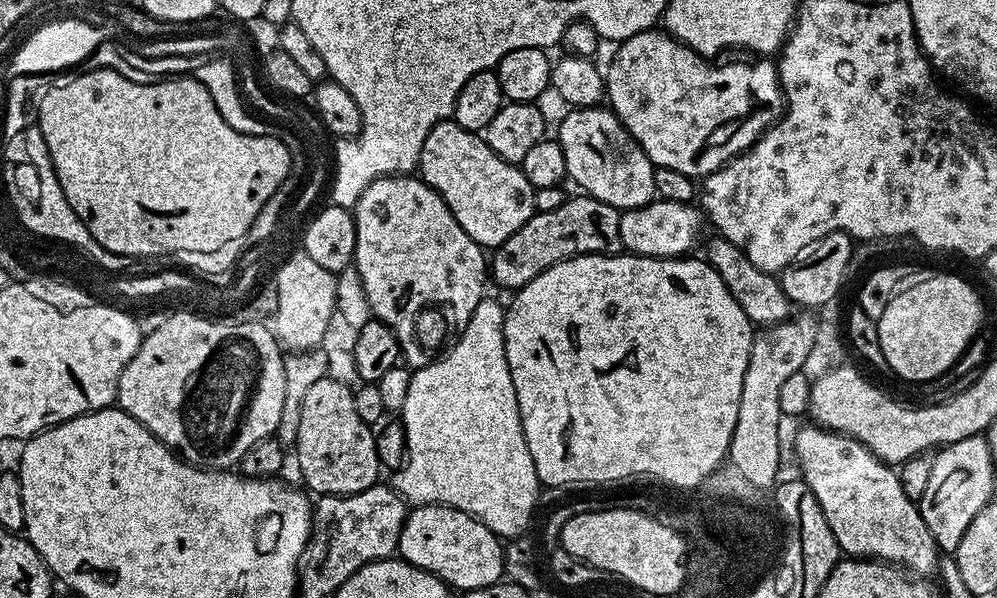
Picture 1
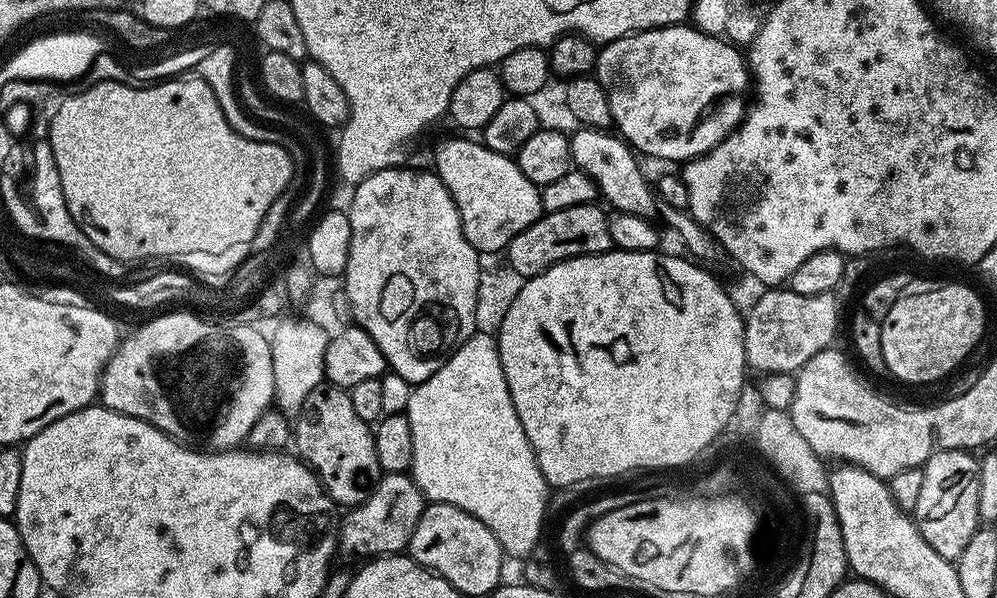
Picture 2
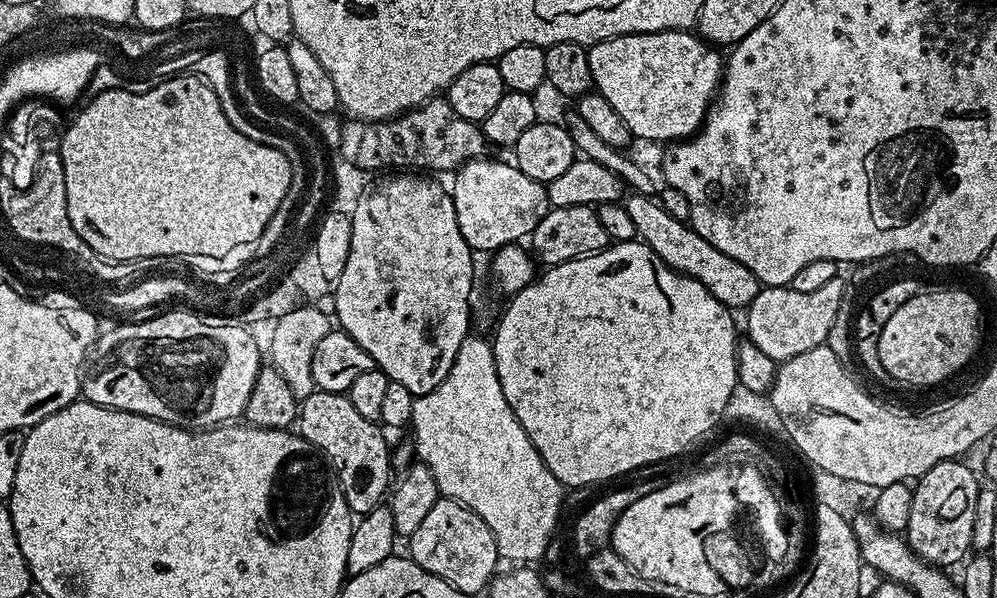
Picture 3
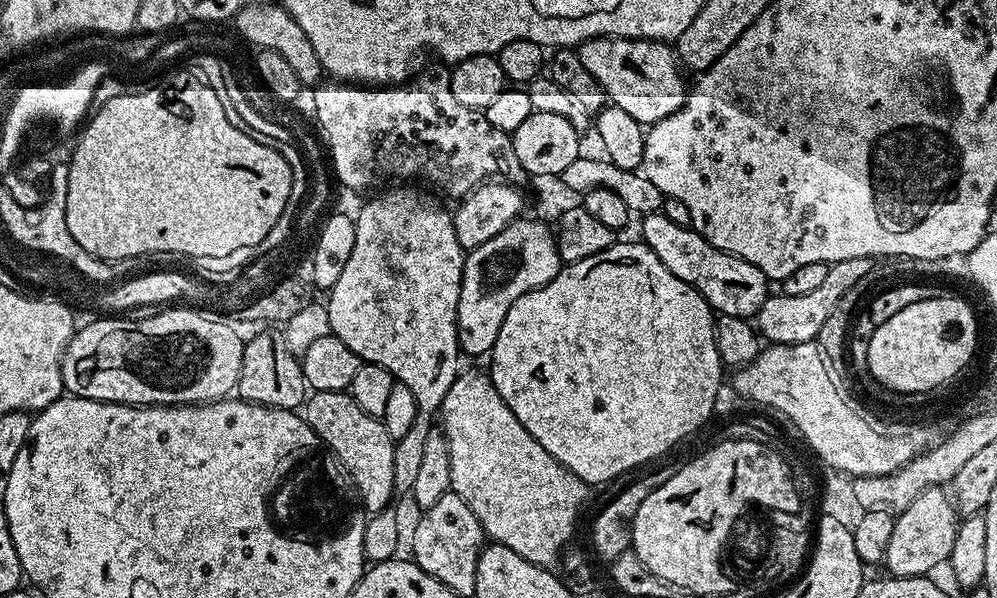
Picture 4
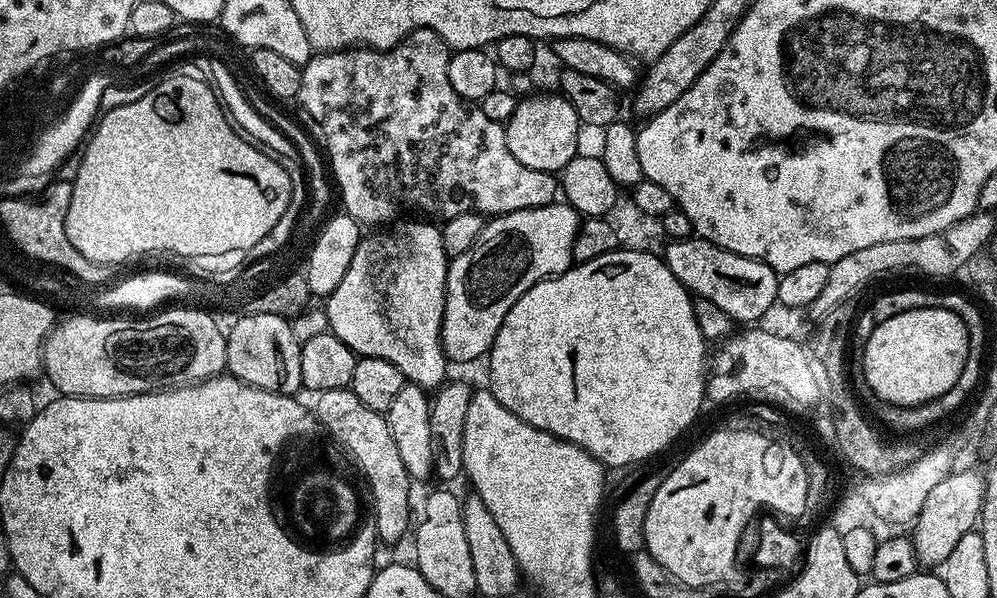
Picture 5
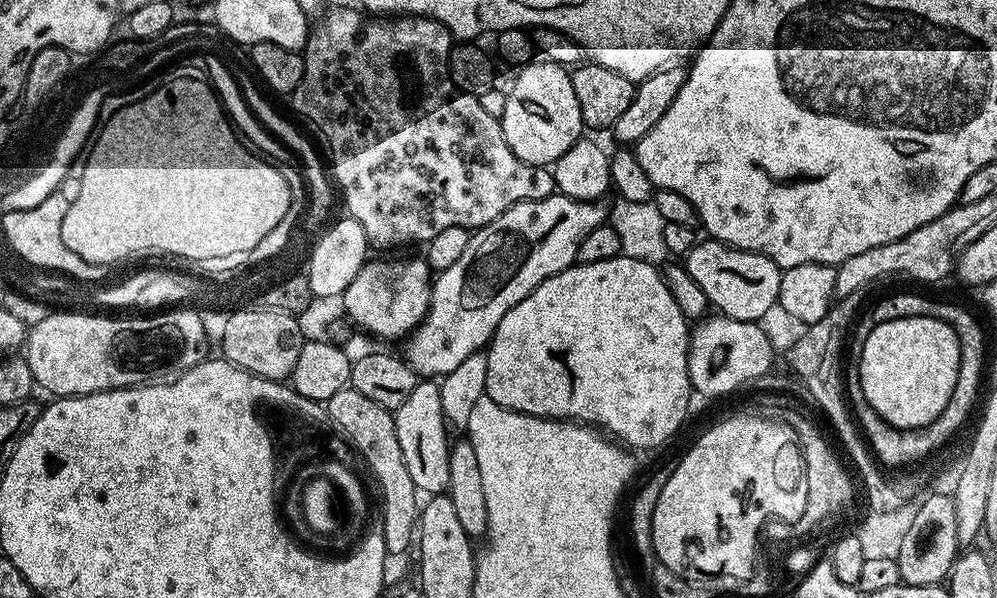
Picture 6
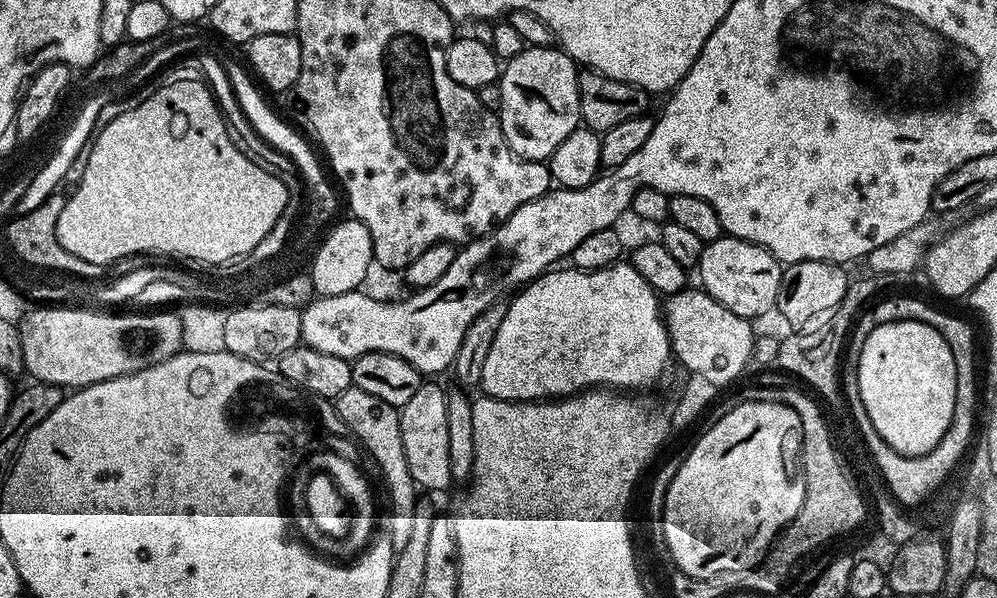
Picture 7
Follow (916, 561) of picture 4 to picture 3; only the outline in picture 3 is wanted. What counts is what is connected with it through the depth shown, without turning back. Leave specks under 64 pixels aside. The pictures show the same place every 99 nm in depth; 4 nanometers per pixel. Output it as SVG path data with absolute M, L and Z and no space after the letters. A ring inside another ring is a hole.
M959 459L938 462L938 466L934 466L924 476L919 477L918 483L912 488L910 520L906 529L906 541L912 553L941 570L951 569L951 564L959 565L972 548L974 502L978 498L981 487L981 481L976 481L975 474Z

